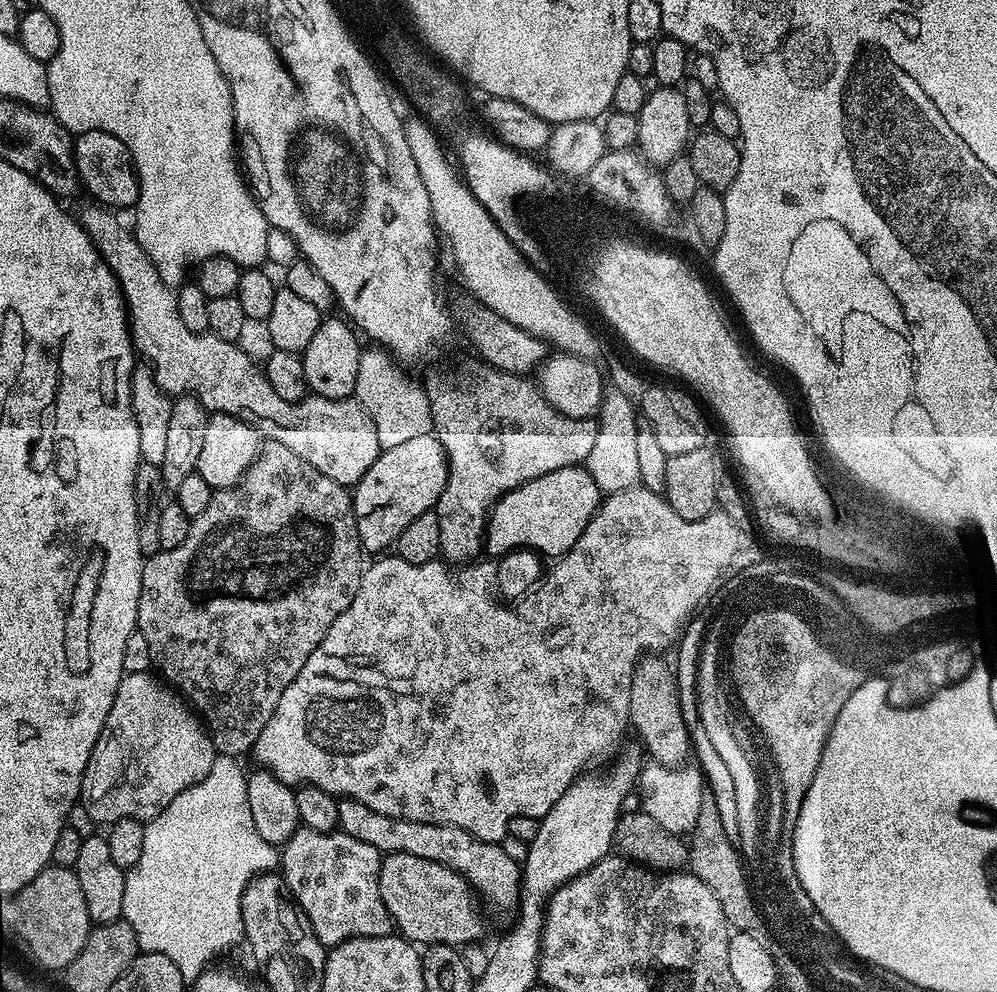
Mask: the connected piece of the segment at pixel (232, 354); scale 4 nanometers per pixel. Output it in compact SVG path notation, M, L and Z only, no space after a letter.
M88 202L78 212L80 225L92 239L92 245L100 252L108 269L116 275L120 290L124 294L124 302L128 310L128 326L132 334L132 342L137 353L144 352L150 362L152 376L157 386L175 398L192 396L209 413L221 412L230 414L259 430L261 437L286 446L286 450L294 450L302 462L310 462L314 470L326 474L326 478L334 478L334 482L345 486L354 486L374 466L380 457L381 447L378 442L378 430L374 430L374 422L359 400L327 400L321 396L305 395L302 400L287 400L274 394L274 386L264 377L261 365L255 364L239 347L239 343L223 340L213 336L211 332L191 332L186 330L186 322L182 322L182 314L178 314L176 292L168 288L158 278L158 270L154 262L142 250L131 231L124 229L115 211L109 210L95 202Z

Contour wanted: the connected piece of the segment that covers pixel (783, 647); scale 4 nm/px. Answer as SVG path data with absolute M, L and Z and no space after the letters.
M768 612L767 615L758 615L748 620L747 627L740 632L739 640L736 640L730 664L730 668L739 672L741 689L737 692L738 700L744 703L749 718L756 723L757 730L764 735L772 751L771 763L776 769L776 778L782 784L784 817L788 822L795 822L806 798L806 790L810 790L810 782L822 758L824 741L830 734L834 720L838 718L841 706L846 702L849 693L846 670L828 652L821 651L812 633L796 616L786 612Z

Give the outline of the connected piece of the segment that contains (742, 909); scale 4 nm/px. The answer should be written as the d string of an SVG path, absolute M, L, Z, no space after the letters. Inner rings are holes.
M709 794L705 795L702 806L699 808L698 822L695 823L688 846L687 860L695 865L692 875L700 872L699 876L704 876L702 883L710 886L710 890L714 890L714 898L718 898L722 906L722 914L728 912L732 917L731 929L759 938L763 937L766 932L765 919L754 901L749 877L745 875L745 863L737 847L728 840L716 800ZM720 888L724 888L724 892L720 892Z

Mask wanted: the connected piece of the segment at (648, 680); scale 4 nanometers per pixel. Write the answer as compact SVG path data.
M648 656L636 664L631 680L629 723L655 763L678 768L687 763L691 742L680 708L675 671L660 659Z

